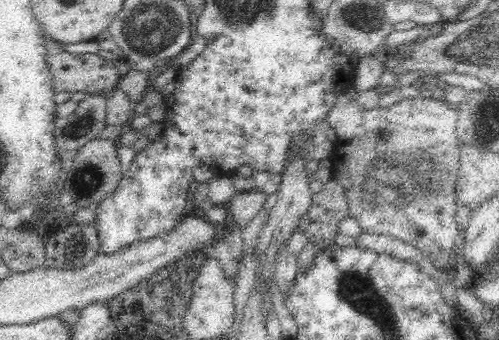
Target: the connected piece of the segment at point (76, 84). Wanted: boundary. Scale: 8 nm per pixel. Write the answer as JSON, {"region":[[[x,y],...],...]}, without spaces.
{"region":[[[47,40],[46,60],[53,72],[53,87],[55,92],[66,90],[66,92],[110,92],[119,84],[120,72],[116,69],[113,59],[104,58],[97,53],[70,53],[62,49],[58,41]]]}

